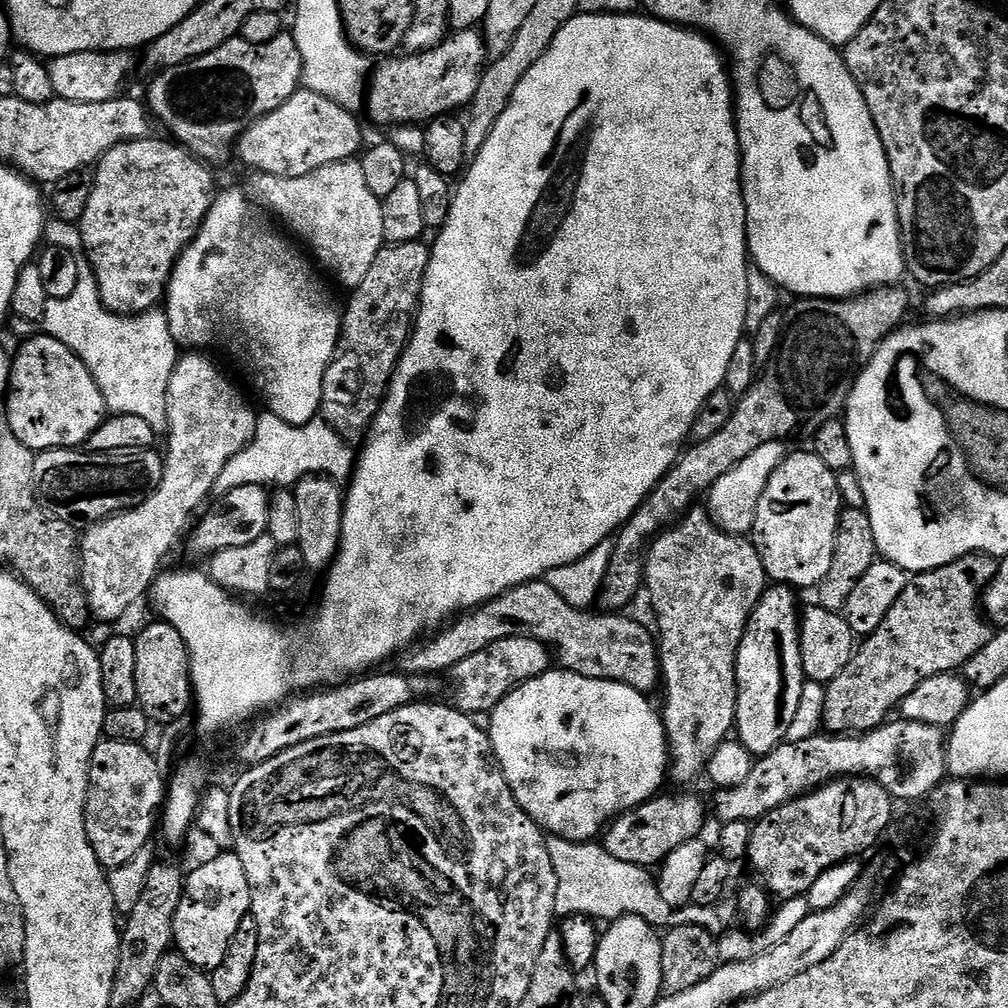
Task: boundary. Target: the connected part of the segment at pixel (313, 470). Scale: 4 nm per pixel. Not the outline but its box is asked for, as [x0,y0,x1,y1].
[212,414,353,496]

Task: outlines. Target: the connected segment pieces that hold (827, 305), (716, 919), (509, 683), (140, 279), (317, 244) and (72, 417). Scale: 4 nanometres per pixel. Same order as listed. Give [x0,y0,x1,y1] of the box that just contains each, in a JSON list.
[[598,286,908,613],[548,836,749,961],[451,636,550,714],[78,138,214,316],[250,159,385,290],[6,334,106,453]]

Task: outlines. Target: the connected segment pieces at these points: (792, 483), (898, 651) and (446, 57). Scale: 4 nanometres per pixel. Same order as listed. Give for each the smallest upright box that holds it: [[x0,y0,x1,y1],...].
[[750,450,842,590],[823,552,997,734],[366,28,486,126]]

